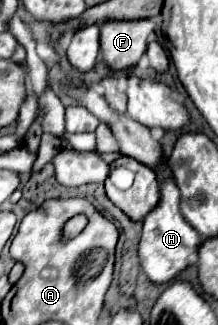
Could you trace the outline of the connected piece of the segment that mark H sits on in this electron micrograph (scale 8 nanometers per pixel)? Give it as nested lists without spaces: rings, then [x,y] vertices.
[[[158,175],[160,181],[160,193],[162,199],[158,207],[144,219],[144,229],[142,237],[138,243],[138,259],[140,259],[140,269],[146,273],[146,277],[152,283],[168,283],[176,277],[180,277],[196,259],[196,251],[202,243],[200,235],[186,223],[186,219],[180,213],[180,189],[176,187],[174,181],[168,181],[164,175]]]

